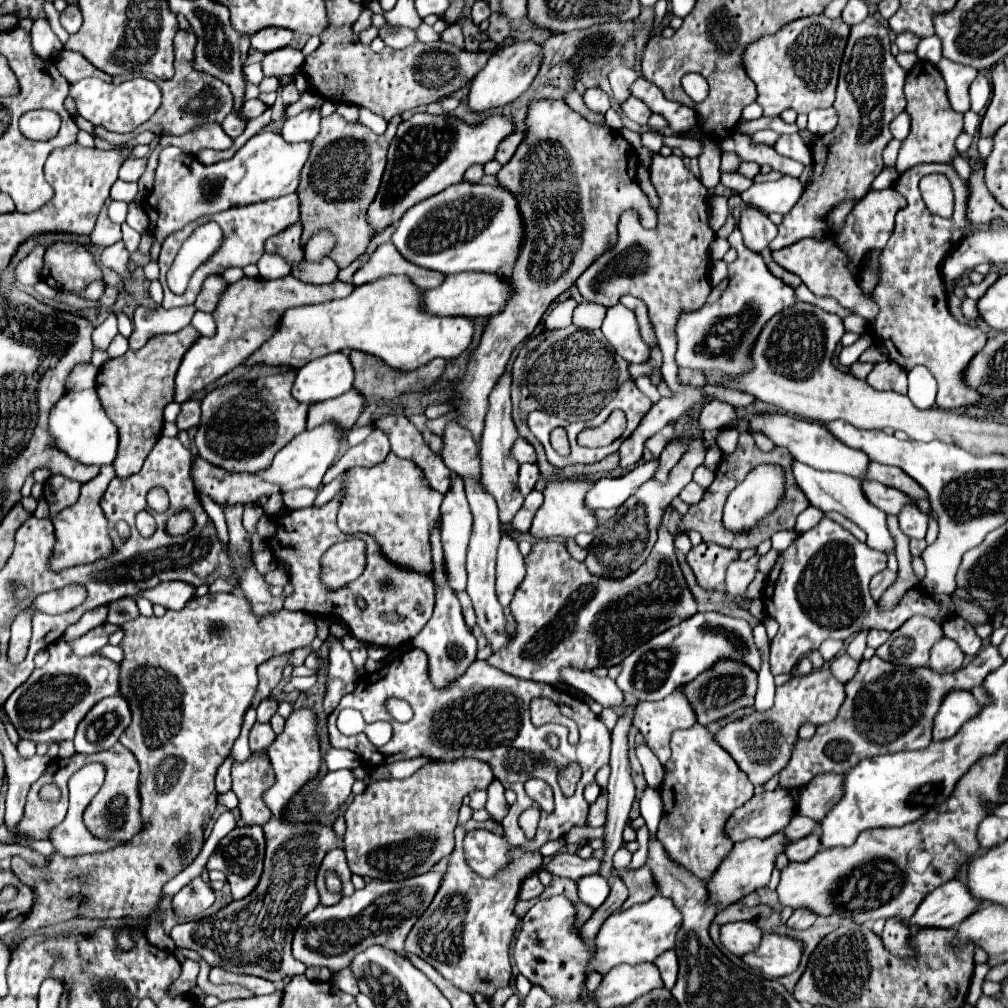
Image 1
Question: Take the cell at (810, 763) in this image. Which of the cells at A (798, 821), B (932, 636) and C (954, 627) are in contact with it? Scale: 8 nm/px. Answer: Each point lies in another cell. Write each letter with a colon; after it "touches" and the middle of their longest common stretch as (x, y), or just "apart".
A: apart
B: touches (899, 664)
C: touches (977, 653)

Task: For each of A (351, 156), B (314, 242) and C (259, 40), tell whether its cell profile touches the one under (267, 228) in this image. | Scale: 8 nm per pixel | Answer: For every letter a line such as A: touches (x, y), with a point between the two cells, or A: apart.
A: touches (299, 206)
B: apart
C: apart

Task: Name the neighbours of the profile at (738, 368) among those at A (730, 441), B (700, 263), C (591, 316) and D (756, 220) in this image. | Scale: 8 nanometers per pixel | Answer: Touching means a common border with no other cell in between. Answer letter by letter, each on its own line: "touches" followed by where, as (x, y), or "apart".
A: apart
B: touches (675, 325)
C: apart
D: touches (745, 242)

